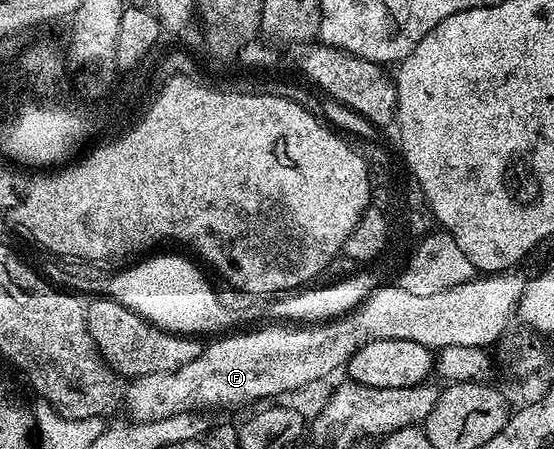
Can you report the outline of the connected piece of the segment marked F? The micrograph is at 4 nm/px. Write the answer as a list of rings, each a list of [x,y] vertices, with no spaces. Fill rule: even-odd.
[[[510,270],[507,272],[499,272],[496,274],[481,274],[476,278],[461,285],[451,286],[449,289],[440,290],[437,294],[432,294],[427,297],[420,297],[414,295],[410,290],[405,290],[396,283],[388,284],[382,283],[369,297],[363,301],[357,308],[352,308],[350,312],[345,313],[344,316],[337,316],[334,320],[326,320],[324,322],[269,322],[264,326],[254,327],[252,330],[237,330],[232,334],[222,335],[220,338],[214,339],[212,342],[206,343],[201,349],[199,358],[195,358],[187,366],[183,366],[180,370],[175,370],[171,374],[147,374],[146,376],[138,376],[130,379],[127,384],[127,391],[123,396],[123,404],[129,412],[134,421],[151,422],[152,420],[159,420],[161,418],[171,418],[173,414],[187,414],[188,412],[204,413],[205,408],[237,408],[240,404],[249,404],[252,400],[261,400],[257,402],[265,402],[270,398],[281,398],[284,392],[297,392],[300,388],[305,388],[308,384],[317,384],[320,380],[328,378],[332,372],[337,372],[348,365],[349,359],[355,354],[355,350],[359,350],[363,346],[367,346],[367,342],[379,342],[387,338],[395,338],[403,342],[419,342],[419,346],[427,346],[431,350],[438,350],[447,346],[473,346],[483,349],[488,349],[489,344],[493,344],[505,332],[505,327],[509,324],[509,319],[514,319],[515,313],[518,311],[518,304],[521,296],[524,294],[527,283],[526,277],[520,276],[520,271]]]

